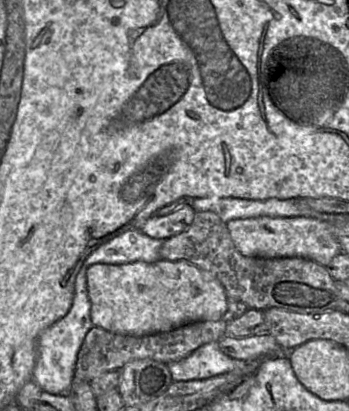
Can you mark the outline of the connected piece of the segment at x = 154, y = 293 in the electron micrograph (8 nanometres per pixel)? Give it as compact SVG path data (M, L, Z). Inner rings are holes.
M185 260L91 265L87 270L93 326L131 336L168 332L189 323L228 317L225 289L211 273Z

